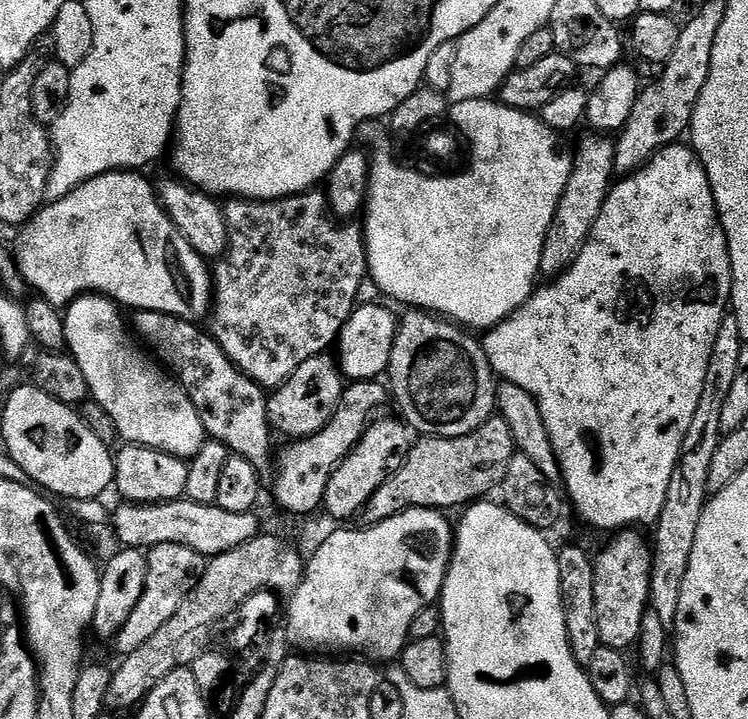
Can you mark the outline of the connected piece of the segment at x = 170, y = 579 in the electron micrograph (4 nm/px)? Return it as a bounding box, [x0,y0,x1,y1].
[114,544,206,657]

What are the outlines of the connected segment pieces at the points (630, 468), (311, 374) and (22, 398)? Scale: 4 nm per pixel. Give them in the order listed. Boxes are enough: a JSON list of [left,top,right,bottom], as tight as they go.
[[482,142,732,530],[268,354,346,441],[2,386,116,501]]

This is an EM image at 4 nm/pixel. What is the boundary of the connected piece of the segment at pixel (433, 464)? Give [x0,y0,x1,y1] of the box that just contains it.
[362,414,516,526]

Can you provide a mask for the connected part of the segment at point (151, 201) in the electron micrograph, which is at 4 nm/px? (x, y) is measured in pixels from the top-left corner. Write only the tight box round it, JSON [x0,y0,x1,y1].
[14,170,214,321]

